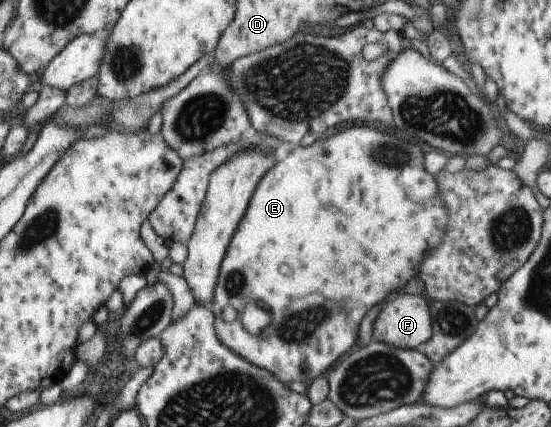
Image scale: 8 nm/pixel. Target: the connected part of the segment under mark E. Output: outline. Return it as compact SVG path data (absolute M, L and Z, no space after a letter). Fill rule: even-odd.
M361 124L360 126L347 126L339 131L333 132L326 138L316 139L312 144L302 147L297 146L291 150L284 159L275 161L275 163L261 176L252 191L247 207L243 212L243 217L239 220L231 239L229 240L225 255L219 266L217 281L213 288L212 301L209 303L213 314L213 327L215 335L227 349L230 349L241 359L248 361L254 366L267 371L268 374L275 376L283 383L290 383L295 380L309 382L312 378L321 373L341 355L347 351L357 339L358 325L361 321L361 315L367 313L373 305L382 303L388 295L403 293L403 287L411 278L417 277L421 260L424 258L425 251L434 250L441 242L446 230L448 211L444 206L444 201L438 190L438 183L434 175L429 174L423 168L423 154L427 149L422 145L415 145L407 139L399 139L394 130L387 128L371 127ZM261 301L265 307L271 309L273 315L273 327L269 325L261 335L249 335L243 331L239 323L238 313L247 305L247 303L257 303ZM337 315L341 315L343 323L347 323L349 329L341 329L341 337L331 337L325 339L327 331L337 325Z

